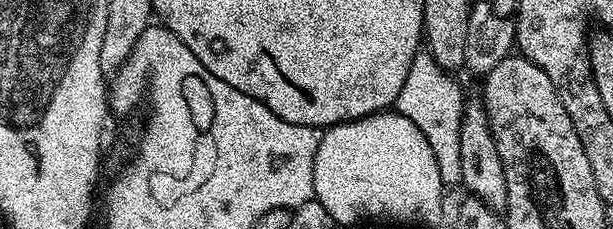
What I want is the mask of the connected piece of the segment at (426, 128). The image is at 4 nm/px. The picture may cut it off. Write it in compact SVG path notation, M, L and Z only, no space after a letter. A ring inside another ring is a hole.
M419 50L412 58L408 78L404 78L404 87L393 102L396 111L408 118L408 122L416 122L416 126L420 126L420 134L428 138L428 146L432 146L432 154L436 154L436 166L440 166L440 178L446 186L462 183L460 126L462 112L468 103L467 97L462 97L461 86L454 79L451 73L438 65L430 52Z

